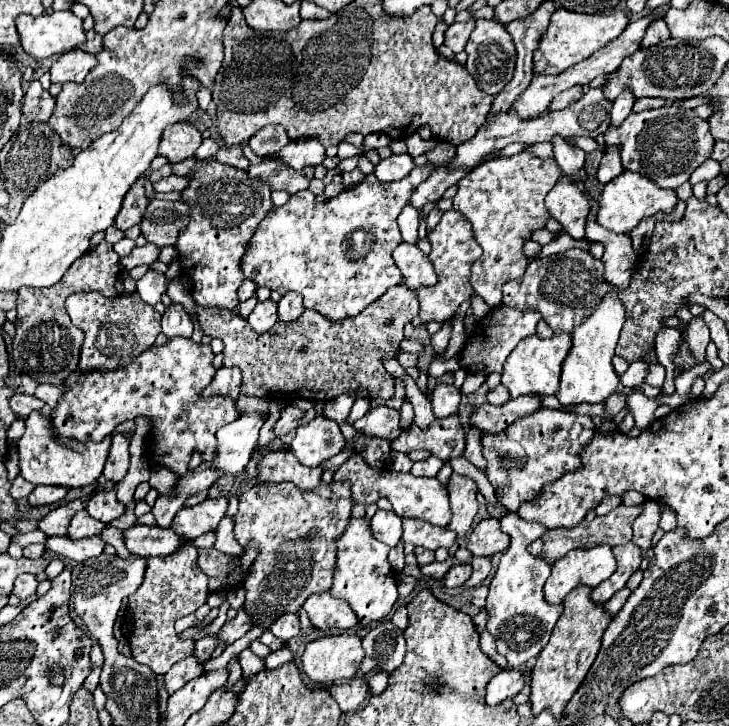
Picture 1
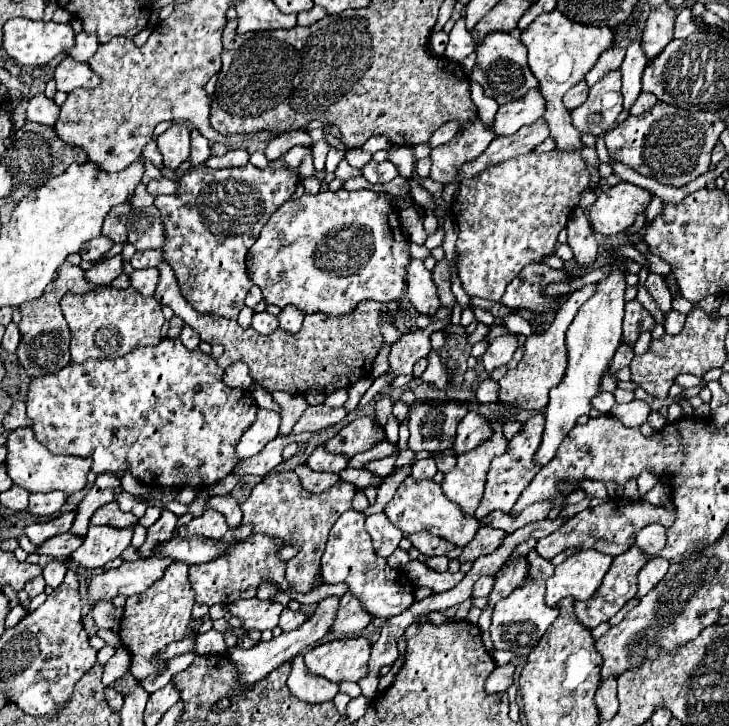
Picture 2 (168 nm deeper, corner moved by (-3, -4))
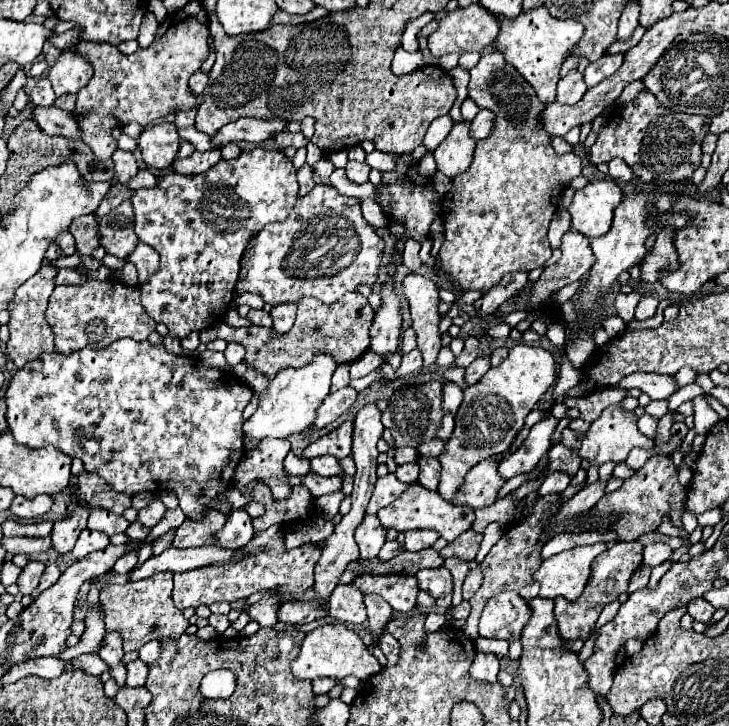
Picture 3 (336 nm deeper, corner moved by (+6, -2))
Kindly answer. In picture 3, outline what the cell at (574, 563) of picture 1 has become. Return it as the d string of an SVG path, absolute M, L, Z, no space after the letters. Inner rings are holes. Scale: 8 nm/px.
M606 542L592 546L576 546L546 558L536 570L536 580L540 582L540 598L566 598L576 600L588 578L592 560L606 550Z

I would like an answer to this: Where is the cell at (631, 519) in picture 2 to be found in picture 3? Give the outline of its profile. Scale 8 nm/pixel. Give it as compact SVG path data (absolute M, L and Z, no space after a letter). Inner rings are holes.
M658 454L650 458L632 478L624 480L622 488L616 492L606 494L598 504L598 512L612 514L614 510L624 512L624 516L612 526L612 530L620 536L620 540L636 540L646 532L658 530L662 520L672 514L674 510L684 510L686 506L686 490L678 481L678 469L674 466L671 457L666 454Z

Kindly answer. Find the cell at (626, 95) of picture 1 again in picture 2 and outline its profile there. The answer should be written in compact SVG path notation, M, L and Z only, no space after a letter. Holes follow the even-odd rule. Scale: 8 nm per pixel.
M637 36L629 48L627 56L621 64L621 76L623 76L623 108L631 110L637 96L641 94L641 74L647 66L647 56L641 50L641 36Z

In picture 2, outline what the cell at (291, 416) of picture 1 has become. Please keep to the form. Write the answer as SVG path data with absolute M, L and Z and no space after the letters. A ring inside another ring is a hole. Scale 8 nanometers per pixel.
M325 404L309 406L303 412L303 416L299 418L299 422L293 426L293 434L301 434L305 430L309 430L309 432L323 430L323 428L327 428L331 424L341 422L345 416L347 416L347 412L343 408L329 408Z

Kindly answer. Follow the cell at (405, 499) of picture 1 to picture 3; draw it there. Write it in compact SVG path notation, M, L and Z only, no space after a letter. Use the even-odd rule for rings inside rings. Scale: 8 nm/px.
M416 484L416 486L410 486L402 496L398 496L390 506L386 506L384 512L378 512L378 518L384 528L396 528L398 532L430 528L430 530L436 530L444 540L452 542L472 526L474 510L470 510L470 506L452 504L452 502L444 500L438 492L430 492L424 486Z

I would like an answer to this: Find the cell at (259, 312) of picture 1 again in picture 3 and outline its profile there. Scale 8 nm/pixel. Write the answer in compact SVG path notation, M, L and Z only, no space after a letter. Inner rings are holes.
M250 310L250 312L248 312L248 320L250 320L252 324L256 324L256 326L272 326L272 318L270 318L270 314L264 312L264 310Z

